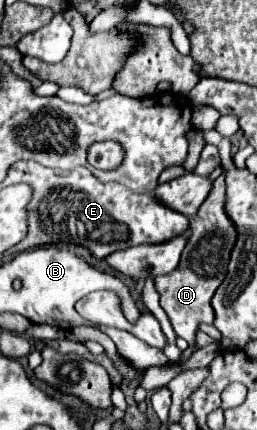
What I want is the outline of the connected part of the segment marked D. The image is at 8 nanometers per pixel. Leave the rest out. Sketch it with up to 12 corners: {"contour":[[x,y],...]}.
{"contour":[[221,173],[189,217],[177,269],[155,279],[161,307],[195,347],[237,239]]}

